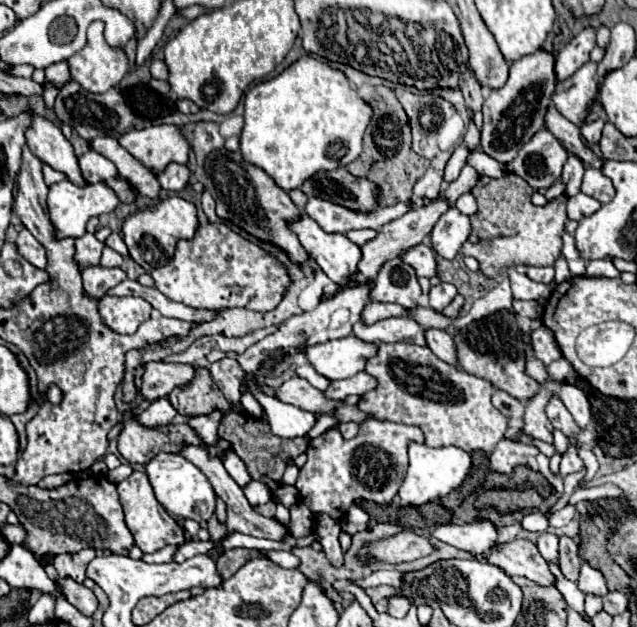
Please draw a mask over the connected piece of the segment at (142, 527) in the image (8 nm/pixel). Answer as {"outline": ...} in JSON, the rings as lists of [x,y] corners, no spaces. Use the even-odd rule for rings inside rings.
{"outline":[[[134,472],[130,478],[118,484],[120,504],[126,514],[126,526],[134,534],[134,542],[142,552],[156,552],[168,544],[184,544],[184,534],[178,528],[176,520],[164,510],[164,506],[156,500],[154,490],[146,478],[146,472]]]}

